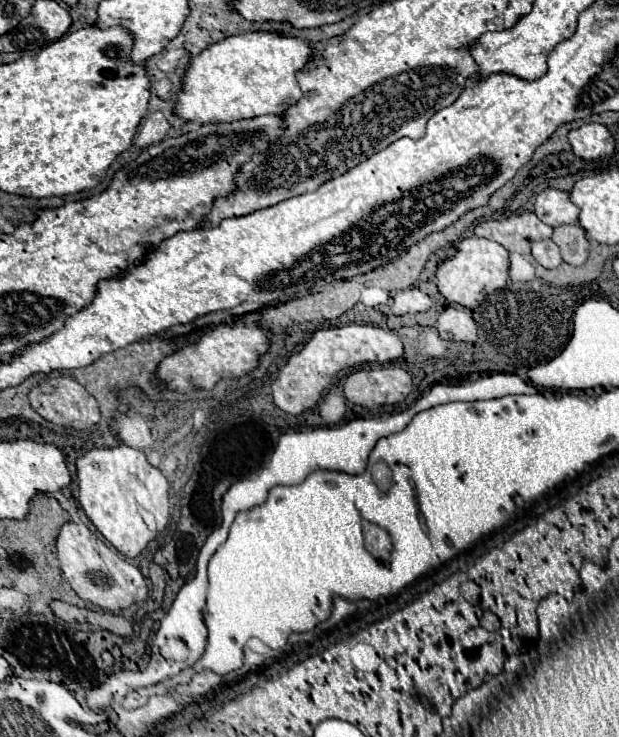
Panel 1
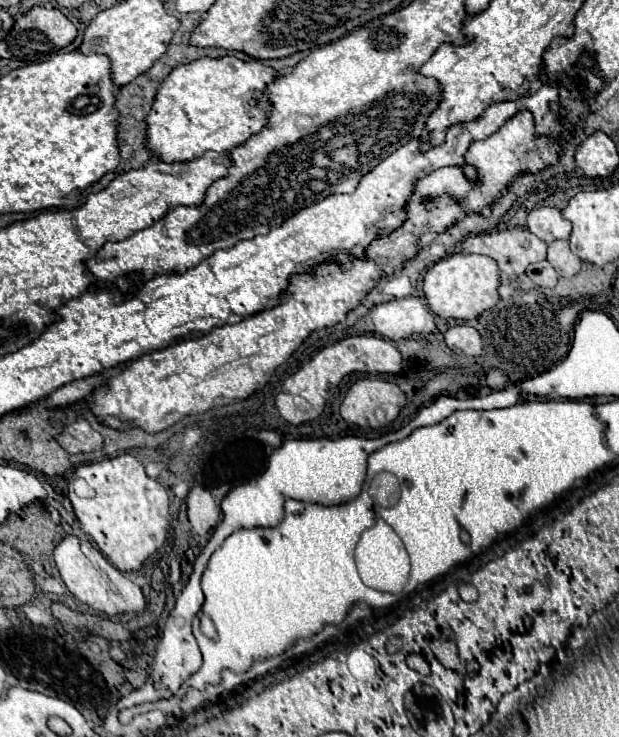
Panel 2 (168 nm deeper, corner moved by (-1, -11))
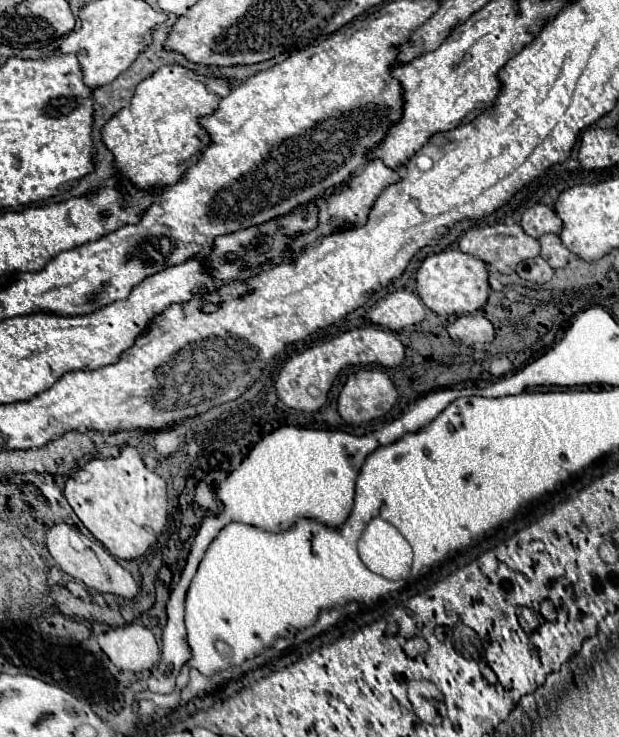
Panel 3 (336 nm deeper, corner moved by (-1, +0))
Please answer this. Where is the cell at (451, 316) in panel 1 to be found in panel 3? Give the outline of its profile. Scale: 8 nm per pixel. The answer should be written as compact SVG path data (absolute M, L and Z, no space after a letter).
M460 315L448 325L448 335L452 339L462 341L464 345L472 347L476 343L492 343L494 341L494 327L482 315Z

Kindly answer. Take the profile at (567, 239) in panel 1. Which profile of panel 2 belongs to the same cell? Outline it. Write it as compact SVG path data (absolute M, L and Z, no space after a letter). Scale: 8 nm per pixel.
M554 240L548 244L548 262L562 278L576 276L582 266L582 260L578 260L578 256L570 252L568 240Z

